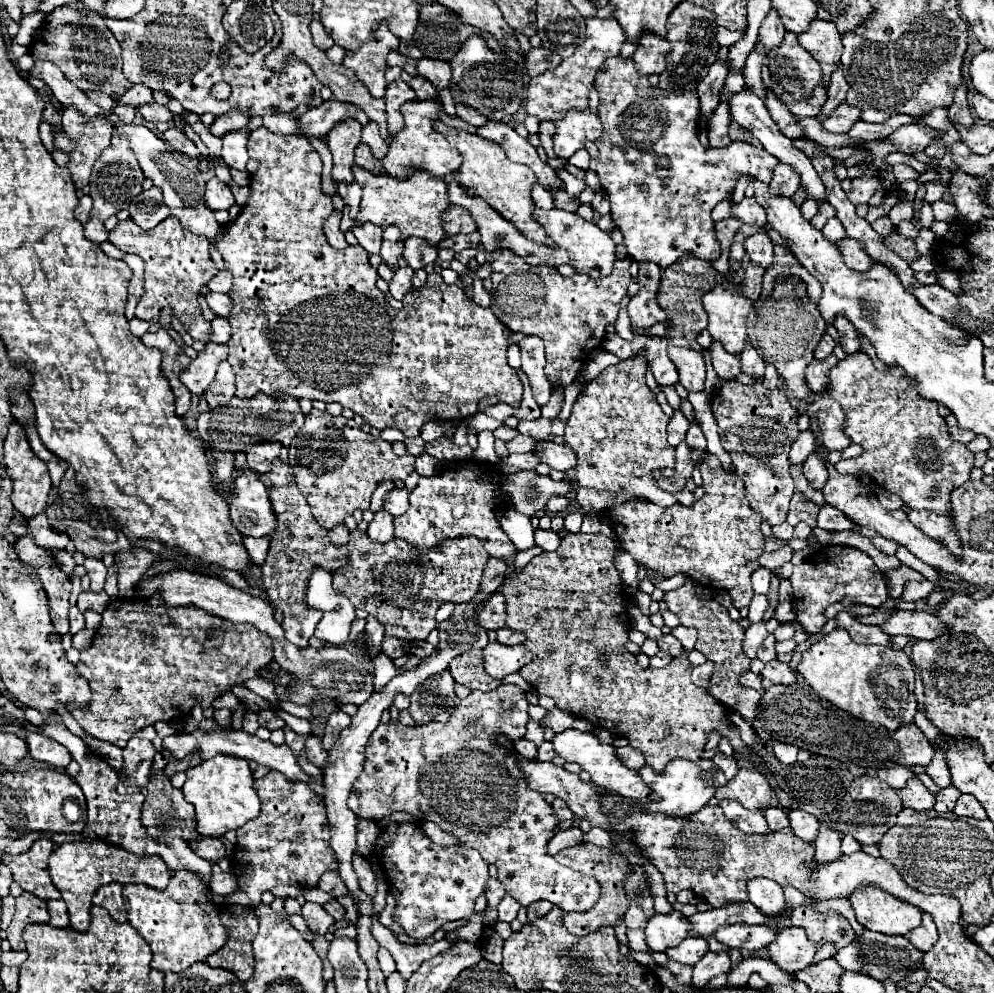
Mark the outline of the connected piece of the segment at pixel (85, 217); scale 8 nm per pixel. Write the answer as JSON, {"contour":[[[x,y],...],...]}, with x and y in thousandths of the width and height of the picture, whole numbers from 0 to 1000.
{"contour":[[[85,195],[85,197],[80,199],[74,216],[76,216],[76,222],[80,222],[82,226],[87,226],[87,224],[91,222],[91,218],[93,218],[93,199],[91,199],[89,195]]]}

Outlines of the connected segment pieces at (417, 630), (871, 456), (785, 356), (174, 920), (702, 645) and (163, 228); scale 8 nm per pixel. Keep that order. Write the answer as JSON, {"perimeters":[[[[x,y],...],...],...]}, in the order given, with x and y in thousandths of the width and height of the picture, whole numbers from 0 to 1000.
{"perimeters":[[[[358,532],[352,536],[350,570],[340,572],[340,576],[334,578],[334,588],[336,594],[348,600],[358,612],[378,620],[386,628],[388,640],[429,645],[439,632],[437,620],[443,608],[470,607],[479,600],[485,576],[473,576],[473,560],[481,560],[485,554],[485,546],[477,540],[451,544],[435,554],[419,554],[400,542],[378,548]]],[[[867,352],[845,363],[835,373],[833,381],[835,387],[831,387],[831,395],[825,395],[825,401],[837,401],[847,409],[851,419],[851,439],[869,451],[865,459],[841,465],[841,473],[863,481],[877,479],[889,493],[903,497],[918,514],[940,514],[944,518],[956,518],[956,495],[976,483],[980,457],[970,447],[960,445],[954,439],[952,423],[944,417],[944,405],[924,399],[924,395],[920,395],[922,391],[909,379],[907,371],[895,371],[893,375],[881,373],[875,359]]],[[[781,284],[779,294],[759,306],[759,314],[753,318],[753,340],[761,354],[775,367],[781,369],[783,377],[789,381],[791,391],[803,403],[813,403],[815,393],[809,383],[809,371],[819,363],[819,350],[831,332],[823,310],[815,302],[805,302],[799,296],[797,284]]],[[[177,876],[169,894],[157,896],[147,890],[125,892],[125,906],[129,916],[129,928],[153,955],[151,973],[157,977],[183,979],[199,967],[207,967],[209,961],[223,955],[227,949],[227,935],[221,931],[221,912],[213,908],[213,898],[203,882],[191,876]]],[[[692,582],[692,586],[676,594],[668,600],[670,610],[684,622],[686,630],[700,632],[702,634],[702,647],[700,655],[708,657],[712,665],[718,667],[718,679],[714,685],[712,697],[732,715],[744,719],[751,727],[759,727],[759,721],[763,717],[763,707],[767,699],[759,693],[751,693],[744,689],[744,681],[755,675],[755,663],[746,655],[746,645],[748,645],[748,634],[742,626],[738,626],[728,610],[724,610],[720,604],[702,604],[698,598],[698,586]]],[[[169,218],[153,232],[143,232],[133,222],[119,224],[119,228],[111,234],[109,240],[123,254],[139,256],[147,264],[147,288],[145,298],[137,308],[137,320],[155,322],[165,316],[175,316],[185,326],[187,334],[195,342],[209,344],[211,342],[211,322],[203,318],[199,298],[201,290],[209,286],[217,276],[217,268],[211,260],[211,244],[205,238],[197,238],[181,228],[175,218]]]]}

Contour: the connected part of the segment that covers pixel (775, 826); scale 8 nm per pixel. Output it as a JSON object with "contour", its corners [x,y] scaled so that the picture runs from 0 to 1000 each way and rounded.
{"contour":[[[775,812],[769,816],[769,824],[775,832],[775,836],[787,836],[793,832],[793,818],[785,812]]]}

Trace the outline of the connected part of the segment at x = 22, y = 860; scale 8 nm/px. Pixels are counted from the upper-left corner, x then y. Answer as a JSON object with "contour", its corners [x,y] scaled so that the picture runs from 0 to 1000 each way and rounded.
{"contour":[[[42,842],[38,848],[32,850],[32,854],[28,858],[22,860],[6,860],[2,862],[2,868],[8,870],[8,874],[12,876],[14,886],[30,900],[42,904],[42,906],[50,906],[50,904],[60,904],[58,894],[54,894],[50,880],[48,880],[48,862],[54,856],[54,848],[46,842]]]}

